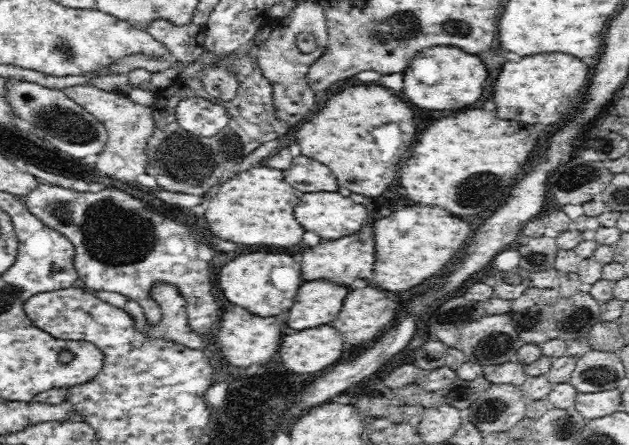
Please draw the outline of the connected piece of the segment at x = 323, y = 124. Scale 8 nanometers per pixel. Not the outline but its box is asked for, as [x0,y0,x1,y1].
[295,84,415,196]

